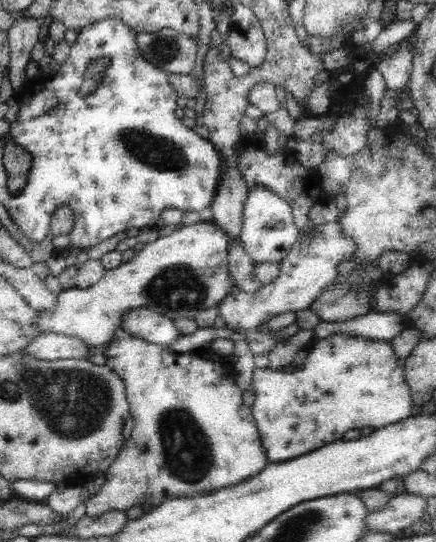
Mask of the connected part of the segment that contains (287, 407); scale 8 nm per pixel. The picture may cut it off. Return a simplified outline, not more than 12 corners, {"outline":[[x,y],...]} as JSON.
{"outline":[[334,334],[256,367],[269,463],[417,410],[390,341]]}

